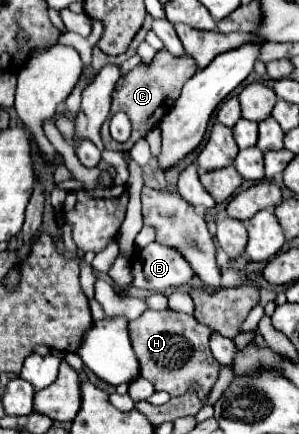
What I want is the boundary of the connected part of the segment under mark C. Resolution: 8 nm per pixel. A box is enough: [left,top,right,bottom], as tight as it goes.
[101,49,197,151]

